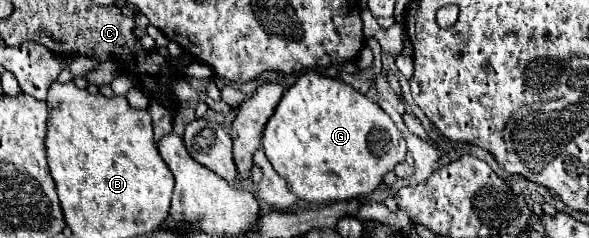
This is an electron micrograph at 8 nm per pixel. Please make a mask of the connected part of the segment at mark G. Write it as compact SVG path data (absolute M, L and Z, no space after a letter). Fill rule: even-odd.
M317 72L301 74L299 80L285 90L275 114L269 118L263 130L263 148L275 172L285 178L289 190L307 202L343 202L369 196L383 182L383 176L393 172L397 162L405 162L407 154L405 138L401 136L399 140L399 128L377 102L343 80L335 80Z

